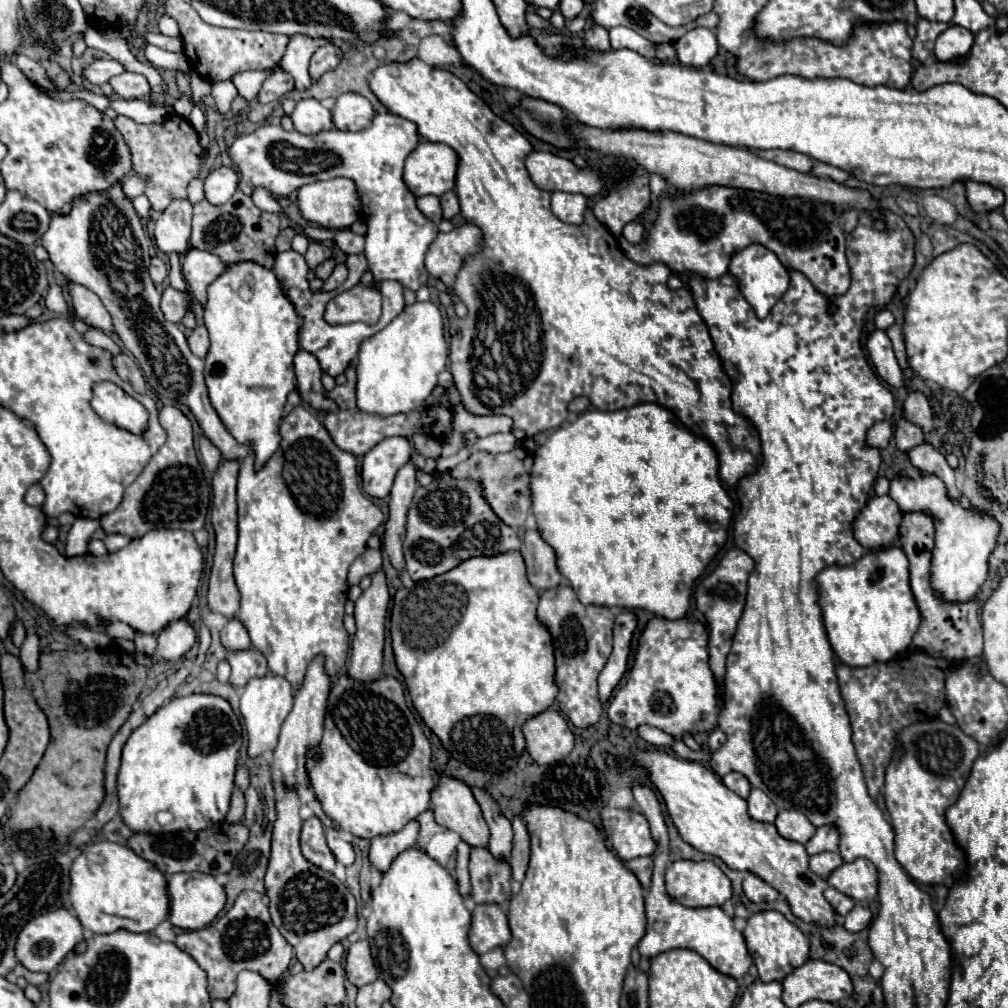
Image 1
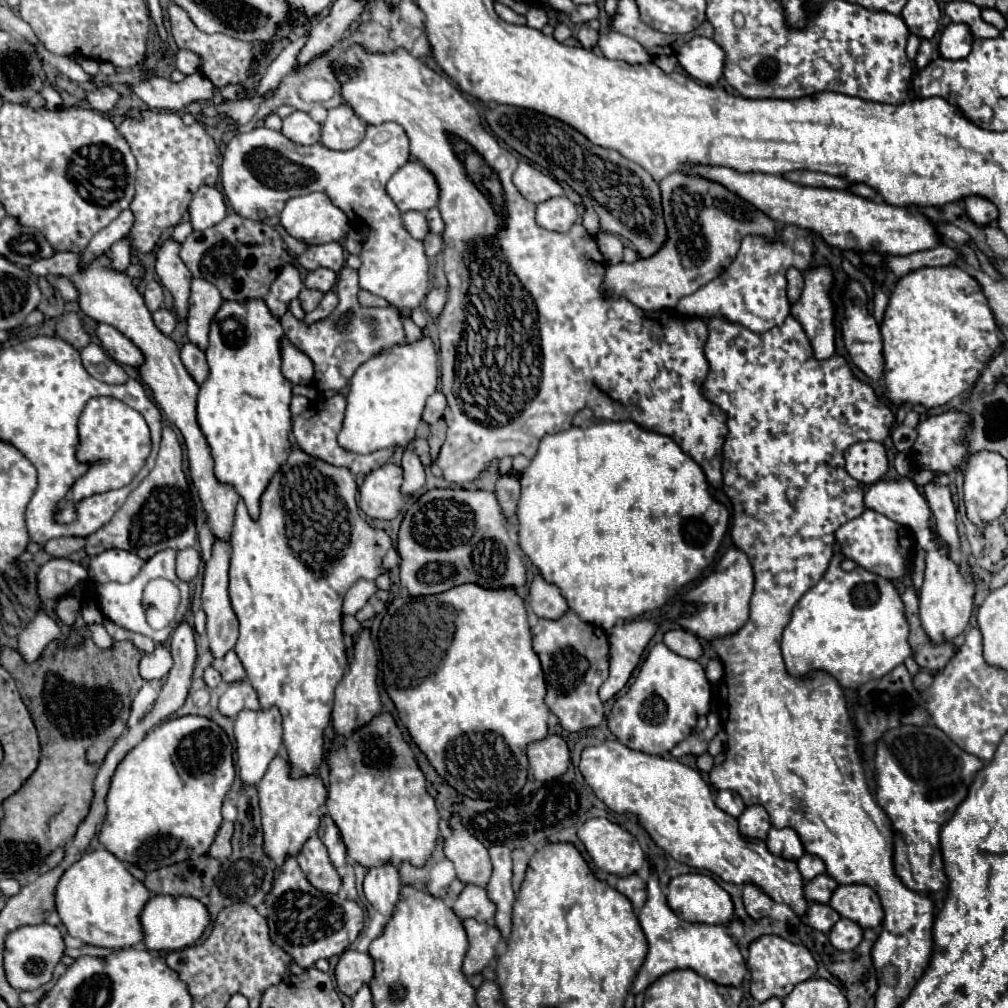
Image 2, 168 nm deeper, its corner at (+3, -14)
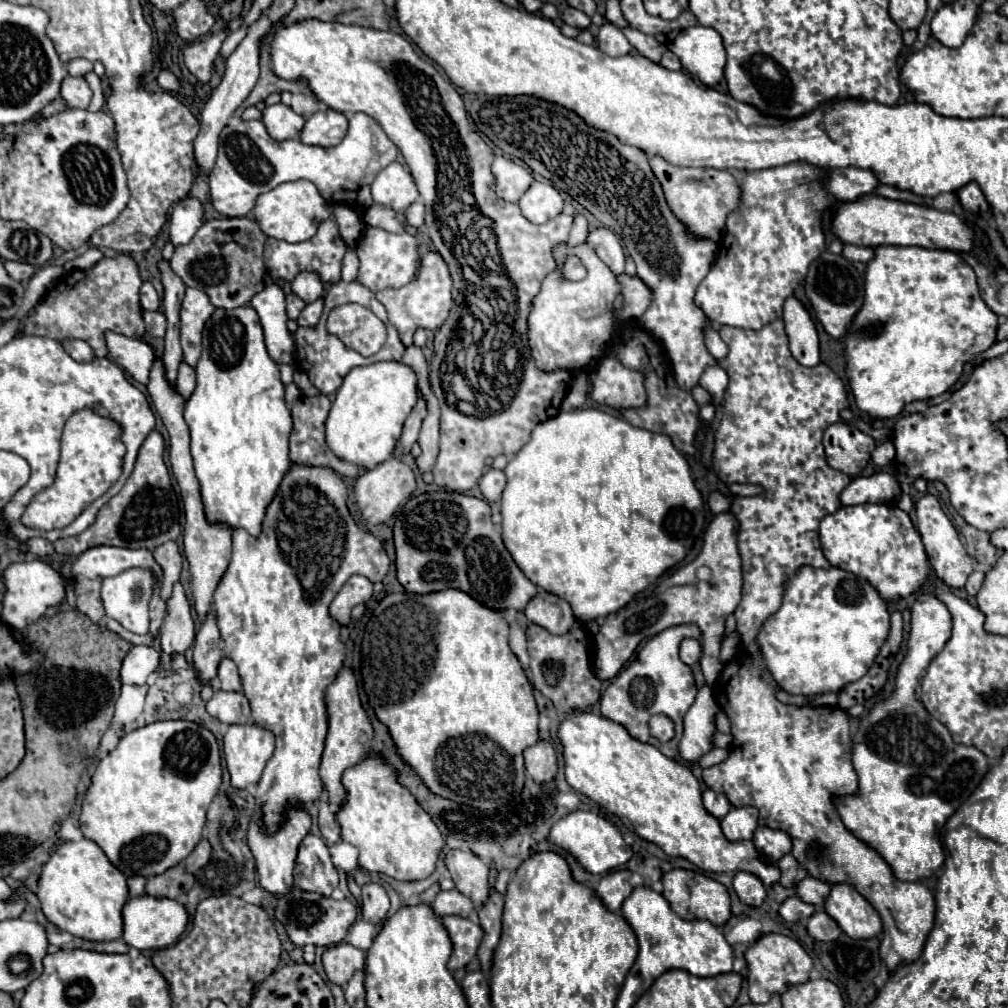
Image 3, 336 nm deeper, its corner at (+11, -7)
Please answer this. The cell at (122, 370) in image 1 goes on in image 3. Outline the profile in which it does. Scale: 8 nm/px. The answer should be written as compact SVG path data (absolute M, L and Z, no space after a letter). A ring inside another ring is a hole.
M79 339L63 341L63 347L79 363L91 363L91 359L95 359L95 353L91 351L89 343L85 343L85 341L79 341Z

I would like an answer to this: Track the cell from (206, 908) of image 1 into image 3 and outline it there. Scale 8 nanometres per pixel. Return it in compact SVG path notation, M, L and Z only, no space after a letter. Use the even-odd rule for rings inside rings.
M141 895L129 899L123 907L123 939L127 945L139 951L163 949L167 945L173 945L187 929L187 923L189 923L187 909L175 899L151 899L151 895Z

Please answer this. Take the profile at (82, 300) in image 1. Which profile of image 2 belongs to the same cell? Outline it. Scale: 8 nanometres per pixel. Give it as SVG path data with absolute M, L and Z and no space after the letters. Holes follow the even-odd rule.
M97 324L95 328L97 338L101 340L101 346L105 348L105 352L121 366L131 366L131 368L139 368L143 364L143 352L129 340L125 338L117 328L109 326L109 324Z

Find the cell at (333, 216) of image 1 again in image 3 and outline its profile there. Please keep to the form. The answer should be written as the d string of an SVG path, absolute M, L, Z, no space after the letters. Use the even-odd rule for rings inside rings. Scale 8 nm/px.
M295 181L295 183L283 183L263 195L259 195L255 205L255 217L259 227L267 237L283 239L289 243L307 241L315 235L319 223L333 217L333 205L327 203L317 187L311 181Z

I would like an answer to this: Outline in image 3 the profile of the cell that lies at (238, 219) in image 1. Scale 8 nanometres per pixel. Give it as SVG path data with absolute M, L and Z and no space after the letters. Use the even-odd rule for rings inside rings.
M219 217L205 221L191 243L177 247L171 257L171 269L185 281L185 285L203 289L215 307L235 309L247 305L253 295L265 287L265 249L267 235L259 223L249 217Z

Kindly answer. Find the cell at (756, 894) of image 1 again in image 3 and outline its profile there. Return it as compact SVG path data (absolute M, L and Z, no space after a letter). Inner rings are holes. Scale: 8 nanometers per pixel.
M743 871L735 875L733 889L739 895L741 903L751 905L751 907L759 907L763 903L763 899L767 897L767 891L765 891L765 885L761 883L761 879L751 873L743 873Z

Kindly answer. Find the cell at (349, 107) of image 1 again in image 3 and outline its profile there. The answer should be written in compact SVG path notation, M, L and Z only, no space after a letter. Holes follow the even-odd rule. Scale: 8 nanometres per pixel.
M321 107L305 123L301 141L307 145L333 147L335 143L343 141L343 135L347 135L347 117L335 109Z

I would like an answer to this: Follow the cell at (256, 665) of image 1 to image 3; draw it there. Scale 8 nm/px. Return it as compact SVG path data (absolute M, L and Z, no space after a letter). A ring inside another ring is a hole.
M215 691L207 703L207 711L227 725L251 723L251 707L241 691Z

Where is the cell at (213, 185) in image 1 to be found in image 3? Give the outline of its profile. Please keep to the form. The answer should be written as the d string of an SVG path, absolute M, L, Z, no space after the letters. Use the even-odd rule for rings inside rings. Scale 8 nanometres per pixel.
M187 195L183 201L179 201L171 213L171 227L169 227L171 243L175 247L189 243L197 233L197 229L203 225L203 215L205 215L203 203L197 197Z

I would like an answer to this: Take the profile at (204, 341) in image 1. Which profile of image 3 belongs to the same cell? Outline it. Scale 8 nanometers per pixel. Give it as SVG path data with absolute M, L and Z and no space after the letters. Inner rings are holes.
M181 361L179 371L177 371L177 381L175 381L175 385L177 385L177 391L179 391L185 399L191 397L191 393L193 393L193 389L195 389L195 369L193 369L189 363Z

